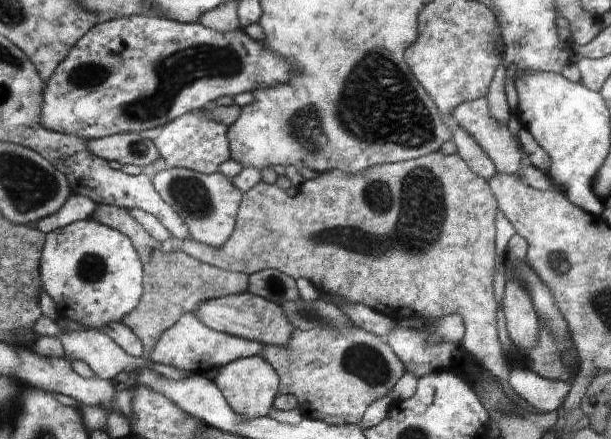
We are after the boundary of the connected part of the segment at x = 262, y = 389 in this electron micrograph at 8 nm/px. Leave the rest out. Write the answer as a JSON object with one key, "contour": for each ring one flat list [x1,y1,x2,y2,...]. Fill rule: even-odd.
{"contour":[[261,354,245,357,222,366,216,372,213,382,219,387,231,410,247,421,263,418,274,408,275,400,279,396,279,375,276,370,263,359]]}

